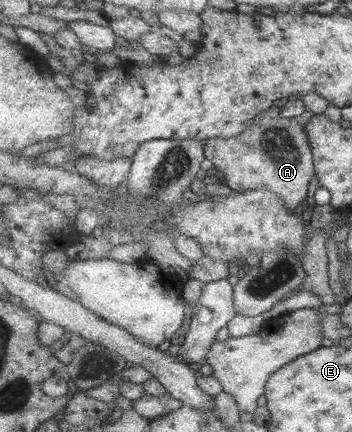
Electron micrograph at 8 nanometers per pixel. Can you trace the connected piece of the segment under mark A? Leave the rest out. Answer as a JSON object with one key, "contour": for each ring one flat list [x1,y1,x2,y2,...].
{"contour":[[271,107,257,115,245,131,231,138,204,141,206,158,223,172,226,184,238,192,267,189,281,195,291,210,304,208,309,186,316,174,314,154,305,125,297,117,281,116,282,107]]}

